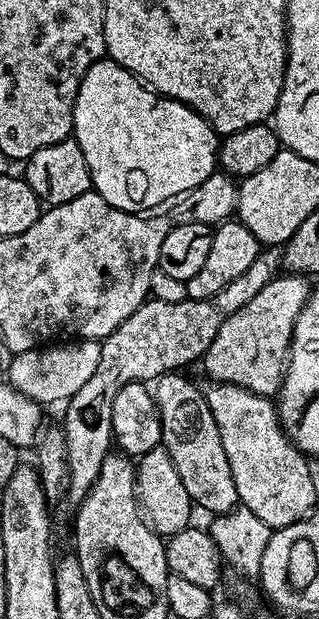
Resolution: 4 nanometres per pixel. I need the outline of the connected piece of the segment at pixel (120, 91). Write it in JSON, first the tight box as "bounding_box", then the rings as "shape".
{"bounding_box":[72,58,222,214],"shape":[[[110,58],[95,60],[80,79],[72,136],[82,146],[94,191],[110,206],[137,214],[151,213],[206,182],[217,171],[222,143],[195,110],[157,94]]]}

